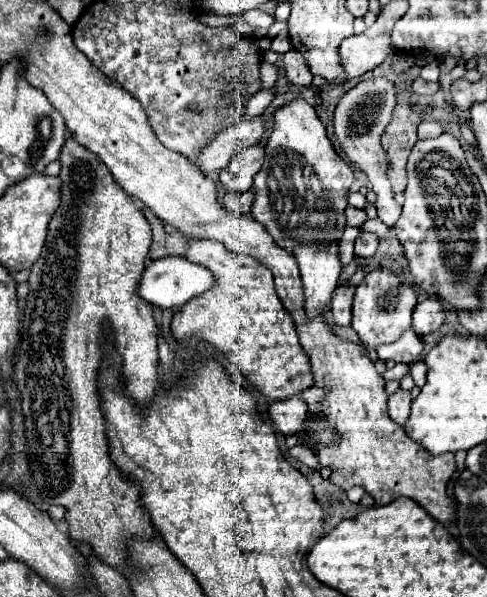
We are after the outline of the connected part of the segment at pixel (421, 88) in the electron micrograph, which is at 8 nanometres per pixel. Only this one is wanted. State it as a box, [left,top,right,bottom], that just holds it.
[412,78,438,94]

